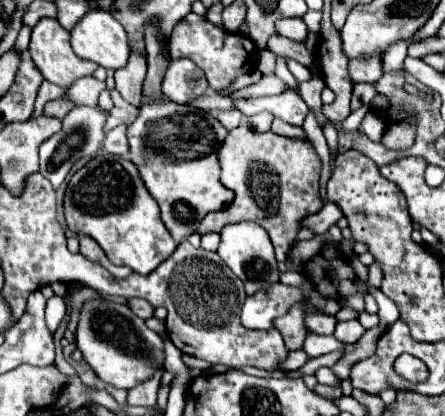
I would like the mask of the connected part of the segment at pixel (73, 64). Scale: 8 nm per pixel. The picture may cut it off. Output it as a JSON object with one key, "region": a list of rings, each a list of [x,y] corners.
{"region":[[[41,19],[41,21],[33,27],[31,43],[29,43],[31,59],[33,59],[33,63],[37,65],[39,73],[43,75],[43,79],[47,79],[49,83],[55,83],[55,85],[59,85],[59,87],[65,87],[65,89],[69,89],[77,79],[87,77],[87,75],[93,75],[95,69],[99,67],[99,65],[93,63],[93,61],[79,59],[79,57],[73,53],[73,49],[71,49],[69,37],[71,37],[71,33],[69,33],[67,29],[63,29],[57,19]]]}

